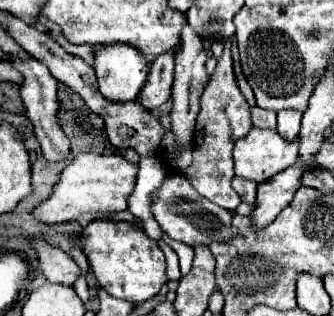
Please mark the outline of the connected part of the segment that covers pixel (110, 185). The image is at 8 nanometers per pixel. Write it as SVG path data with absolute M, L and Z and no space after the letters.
M80 153L78 157L66 161L66 169L62 171L62 177L50 195L40 207L36 207L32 213L42 223L64 223L64 221L76 221L82 215L108 215L128 209L128 197L132 195L132 189L136 185L138 165L124 161L122 155L94 155L94 153Z

